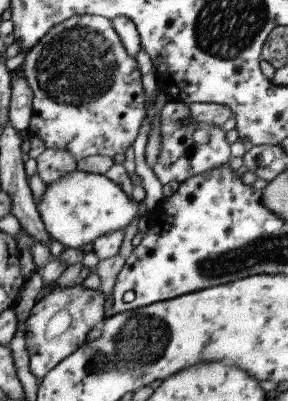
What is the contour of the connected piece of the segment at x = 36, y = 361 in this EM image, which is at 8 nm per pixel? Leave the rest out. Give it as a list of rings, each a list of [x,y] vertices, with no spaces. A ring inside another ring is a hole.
[[[82,284],[67,288],[55,287],[35,302],[24,321],[24,346],[27,351],[29,370],[35,378],[42,379],[56,364],[59,364],[63,358],[69,356],[87,340],[88,332],[101,324],[106,317],[102,304],[102,292],[99,289],[87,289]],[[59,312],[63,312],[63,314],[68,312],[69,326],[49,330],[53,334],[47,334],[49,320]]]

